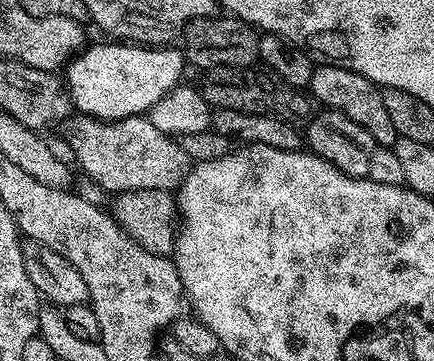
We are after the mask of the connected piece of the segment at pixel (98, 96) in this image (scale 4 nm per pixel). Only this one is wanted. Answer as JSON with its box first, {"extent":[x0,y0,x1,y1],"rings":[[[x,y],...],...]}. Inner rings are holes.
{"extent":[67,41,187,119],"rings":[[[105,41],[109,43],[97,43],[94,47],[86,46],[84,50],[80,52],[68,64],[67,72],[69,71],[69,79],[67,75],[67,86],[69,89],[69,98],[73,100],[74,108],[80,114],[83,115],[93,115],[97,119],[126,119],[132,115],[145,115],[150,107],[153,107],[155,101],[159,101],[159,97],[163,97],[171,90],[172,87],[178,86],[182,82],[181,70],[187,67],[187,60],[180,50],[176,51],[176,46],[173,45],[134,45],[129,41]]]}

